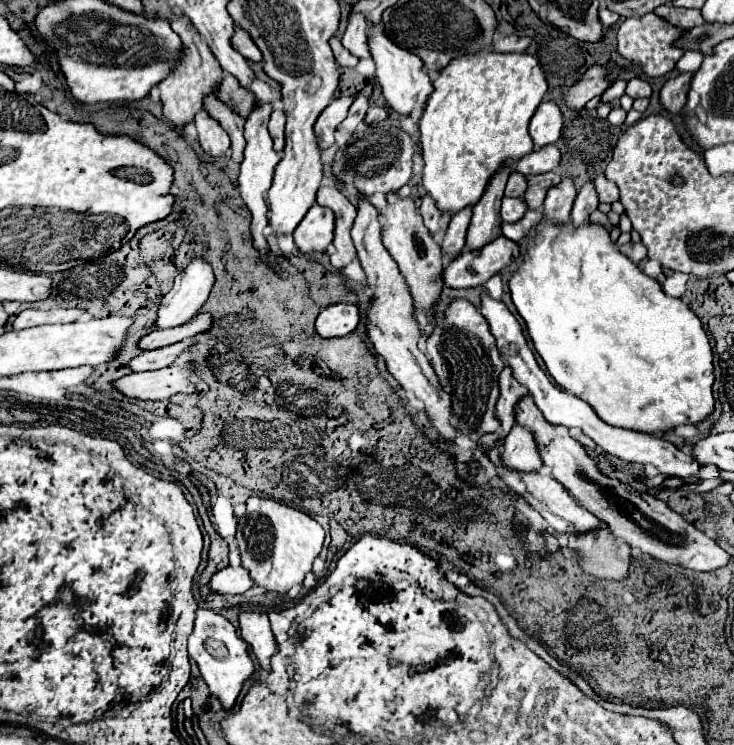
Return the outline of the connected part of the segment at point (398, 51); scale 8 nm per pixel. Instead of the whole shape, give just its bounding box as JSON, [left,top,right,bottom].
[368,25,434,117]

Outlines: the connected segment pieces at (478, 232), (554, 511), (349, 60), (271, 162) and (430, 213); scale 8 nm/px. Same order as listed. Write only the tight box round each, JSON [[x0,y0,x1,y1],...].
[[466,161,512,249],[484,441,602,533],[330,37,360,67],[238,101,280,255],[420,195,452,235]]

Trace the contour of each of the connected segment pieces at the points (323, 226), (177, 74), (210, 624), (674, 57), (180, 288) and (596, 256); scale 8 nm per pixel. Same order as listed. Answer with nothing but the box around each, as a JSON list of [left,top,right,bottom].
[[294,203,334,253],[158,19,224,127],[188,609,254,709],[618,13,684,77],[156,257,214,329],[510,221,714,433]]

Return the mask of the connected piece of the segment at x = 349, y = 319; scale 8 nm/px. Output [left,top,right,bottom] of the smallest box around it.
[316,303,360,337]

